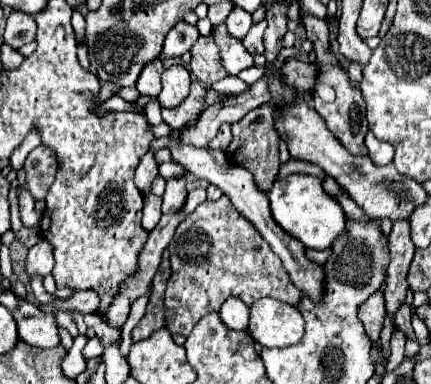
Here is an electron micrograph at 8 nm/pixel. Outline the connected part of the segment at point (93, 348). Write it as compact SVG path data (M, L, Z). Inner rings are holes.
M90 337L84 351L82 351L84 359L92 359L92 357L100 357L102 355L102 341L98 341L98 337Z

